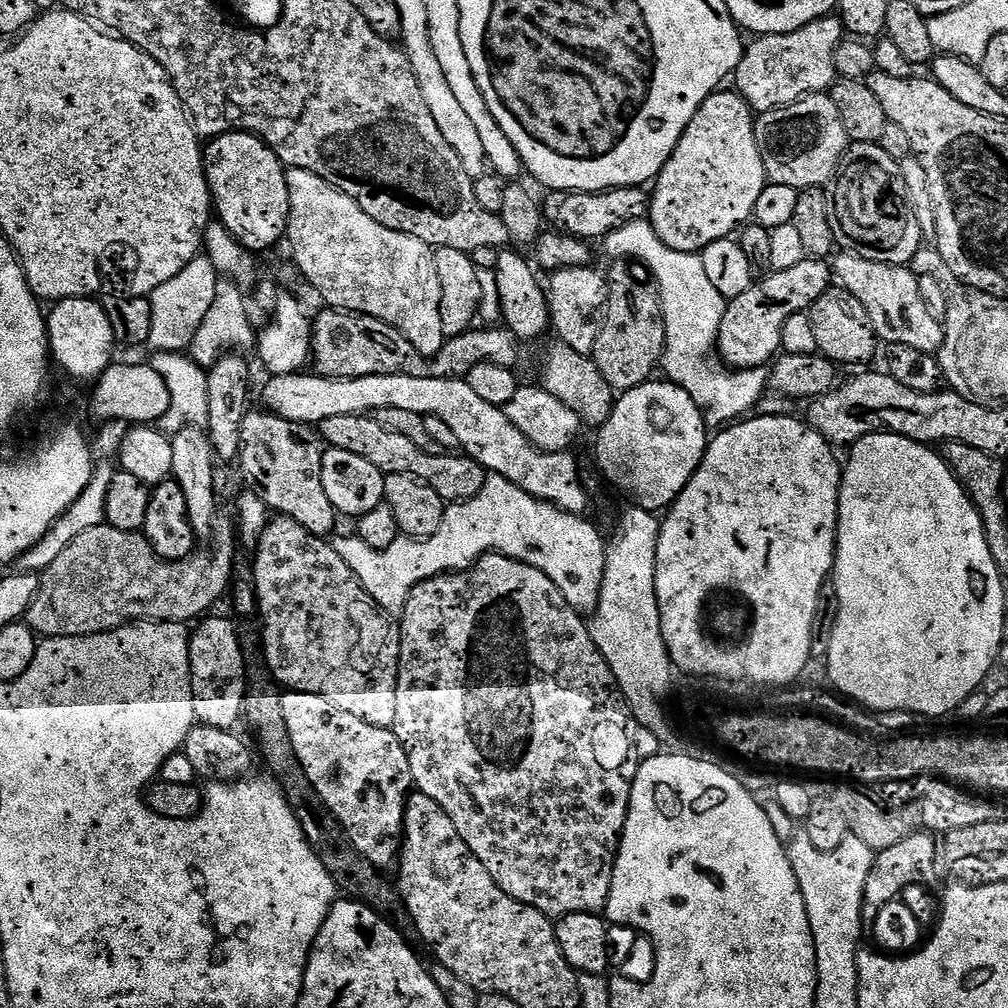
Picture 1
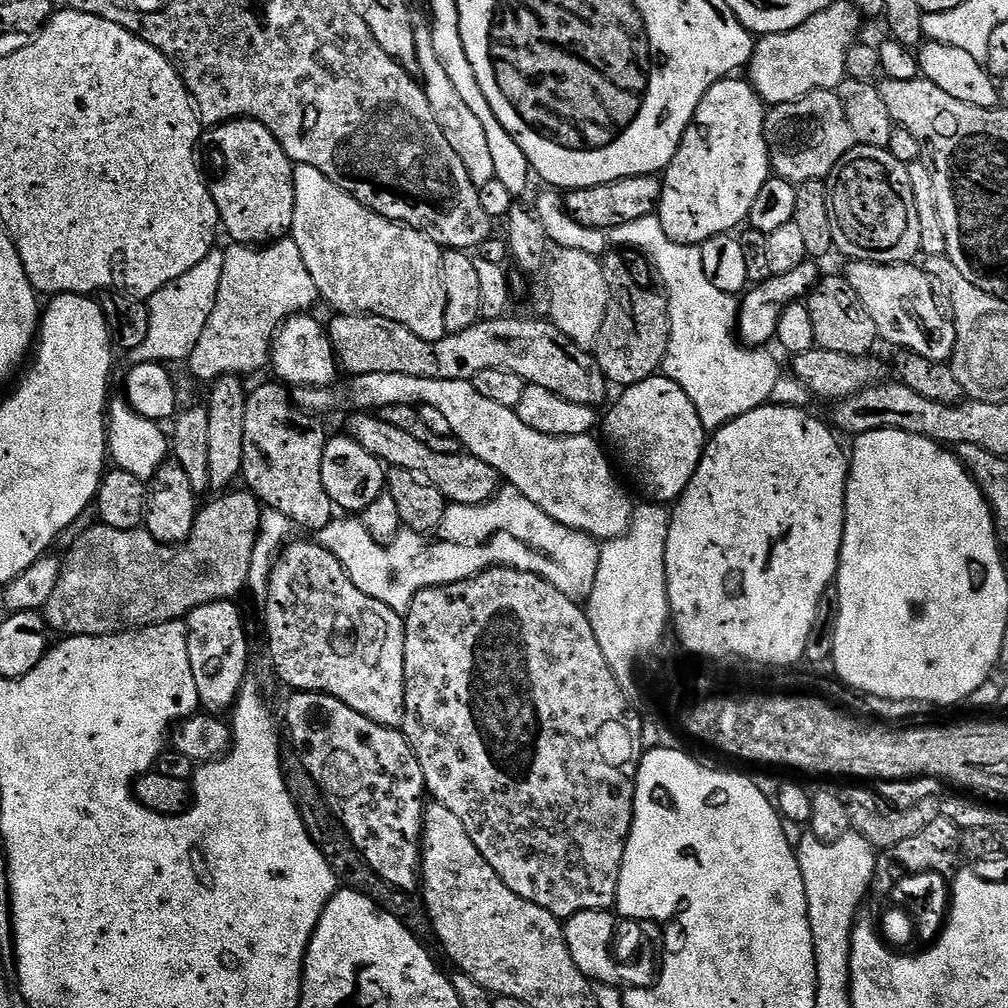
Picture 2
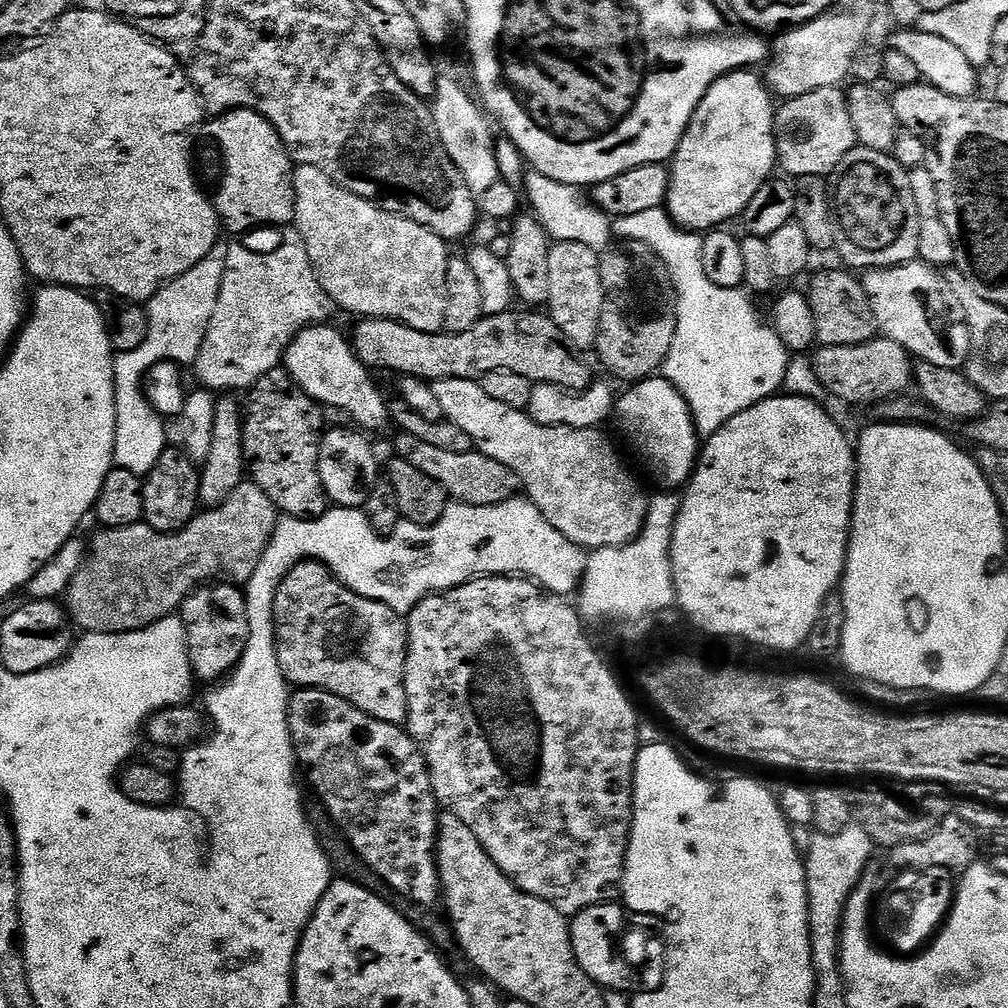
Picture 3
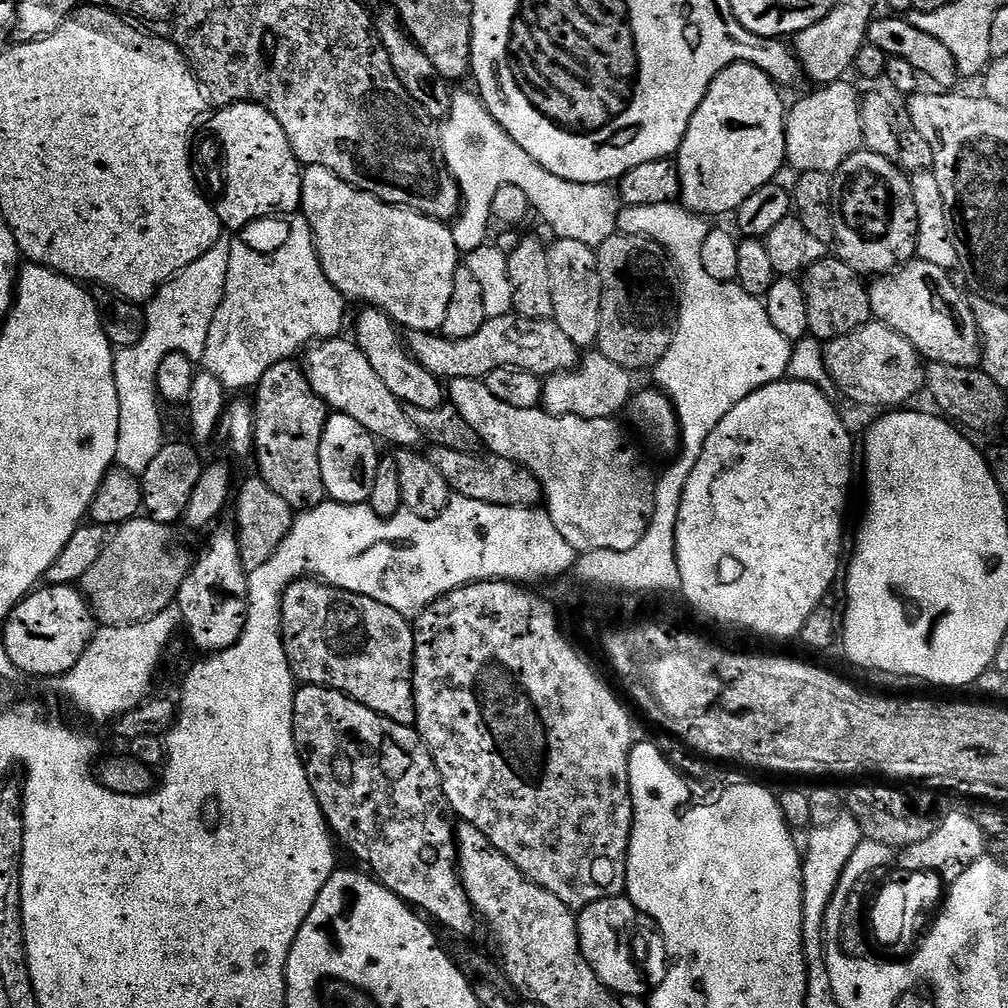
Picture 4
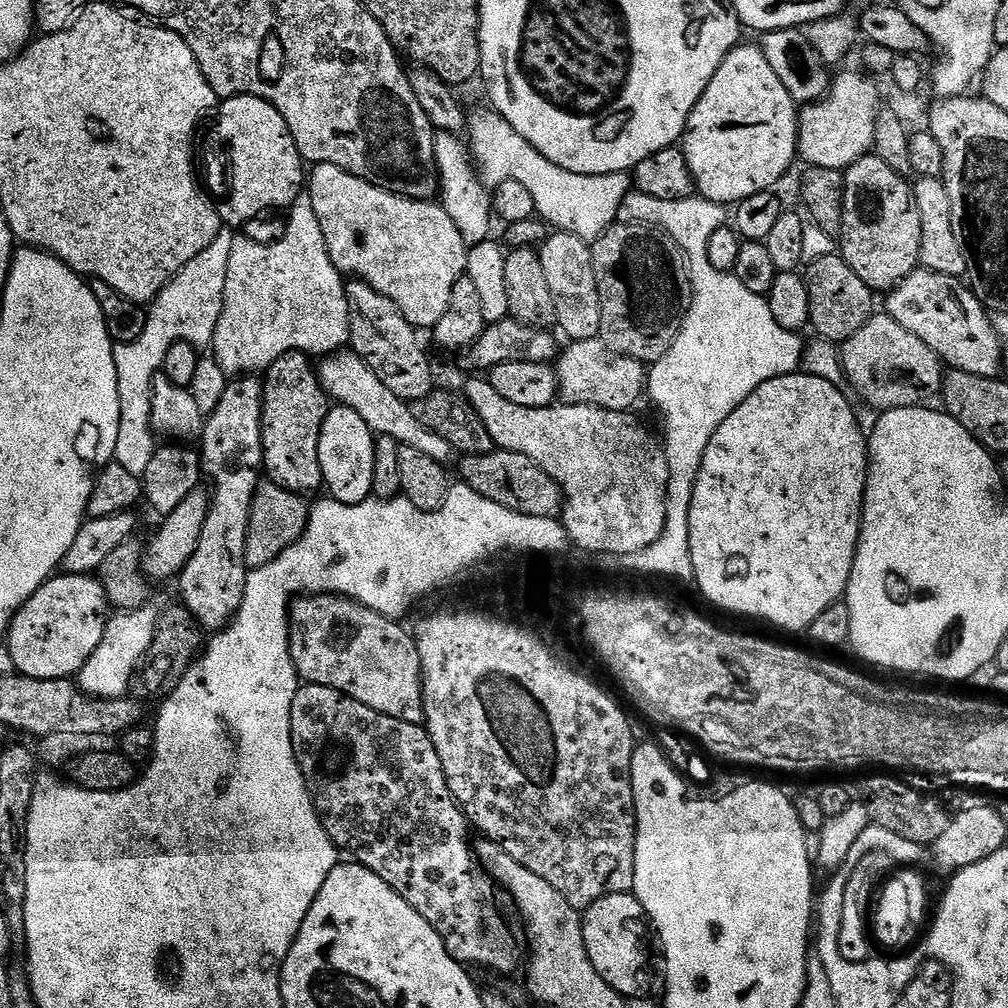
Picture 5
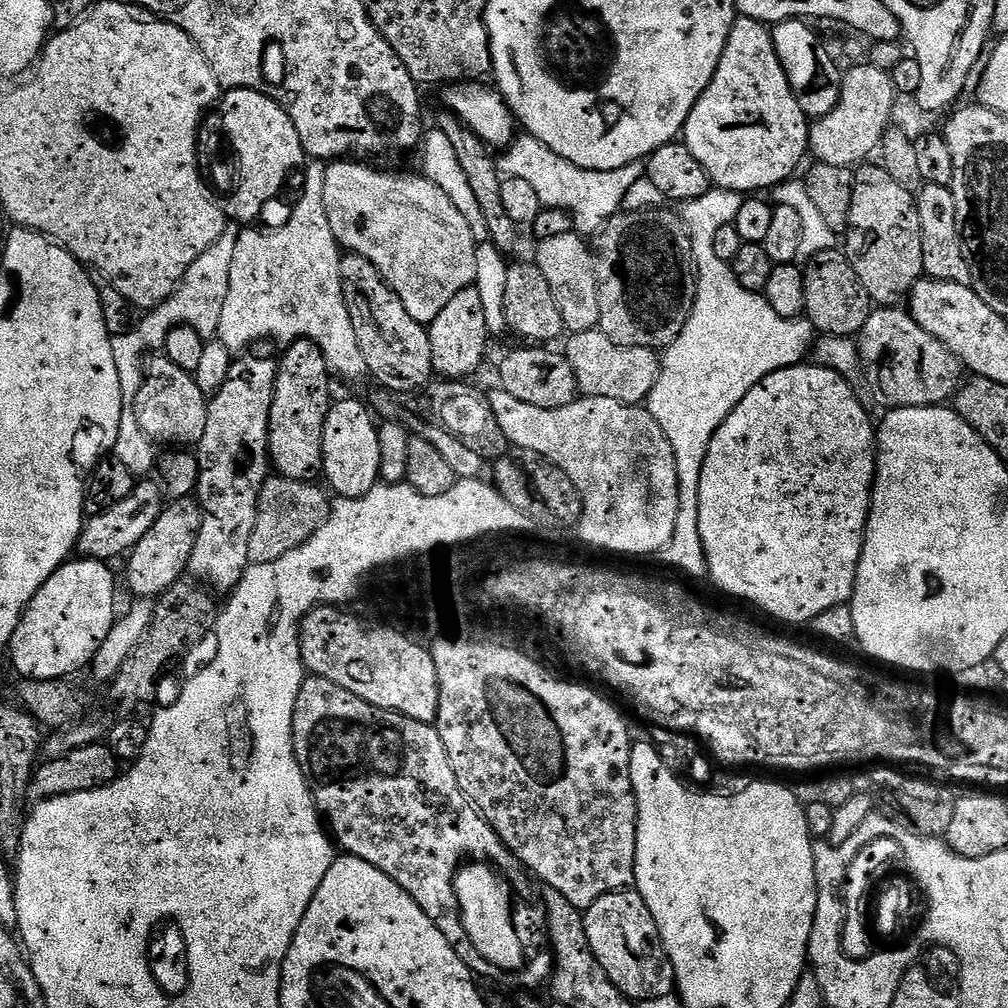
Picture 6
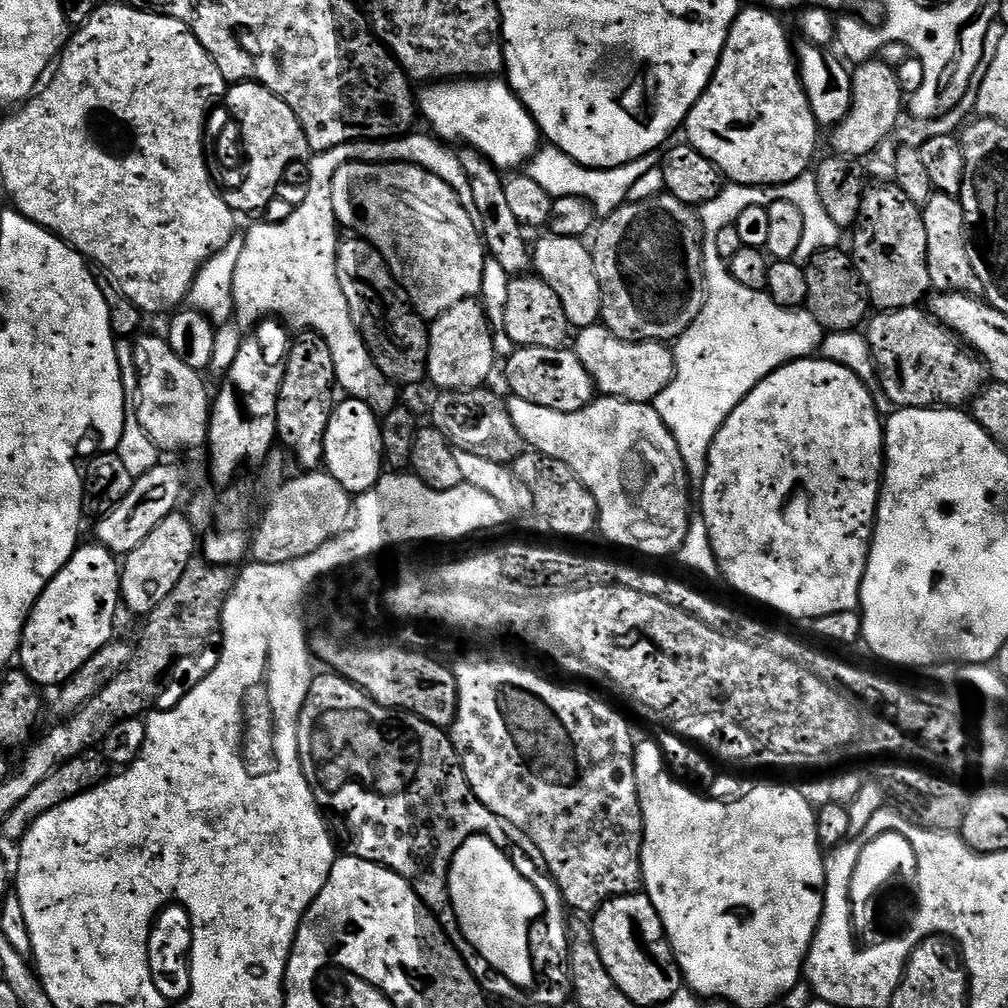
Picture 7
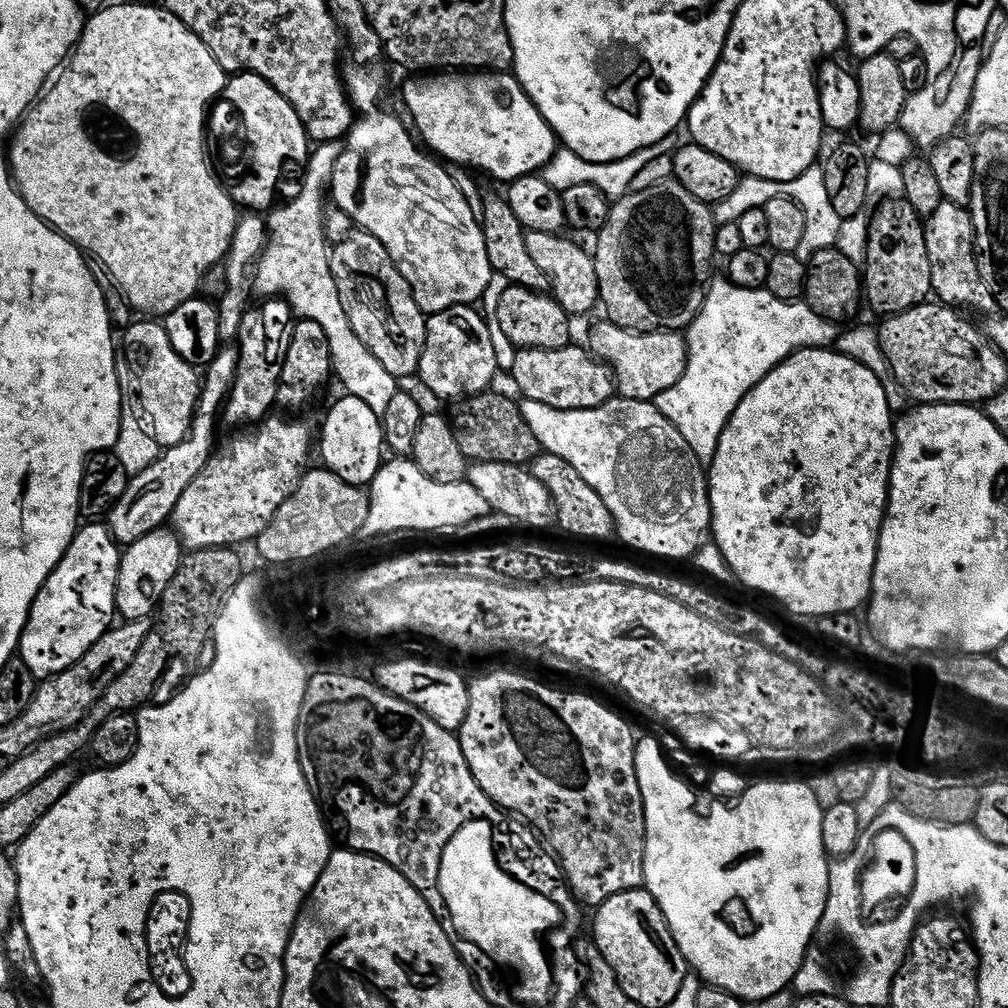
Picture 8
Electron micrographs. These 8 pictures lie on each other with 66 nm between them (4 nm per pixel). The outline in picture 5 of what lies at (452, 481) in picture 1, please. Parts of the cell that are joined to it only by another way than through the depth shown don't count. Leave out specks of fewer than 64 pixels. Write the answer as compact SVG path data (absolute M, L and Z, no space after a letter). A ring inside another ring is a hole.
M493 450L481 456L464 456L461 459L459 479L469 484L482 498L490 498L490 502L498 502L498 506L506 506L506 510L514 510L523 516L534 518L556 518L564 507L564 489L542 470L526 454Z

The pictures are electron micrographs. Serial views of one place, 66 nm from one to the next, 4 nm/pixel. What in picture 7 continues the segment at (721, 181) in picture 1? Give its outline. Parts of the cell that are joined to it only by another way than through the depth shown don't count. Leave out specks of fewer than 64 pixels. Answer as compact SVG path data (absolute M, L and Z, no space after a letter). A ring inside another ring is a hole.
M763 6L741 7L735 22L730 26L730 34L726 38L726 46L722 50L712 80L690 110L686 121L687 143L698 150L698 154L710 158L721 177L736 186L792 184L808 167L809 171L817 159L818 125L800 81L794 44L792 48L788 41L788 32L776 16L779 15L775 11Z

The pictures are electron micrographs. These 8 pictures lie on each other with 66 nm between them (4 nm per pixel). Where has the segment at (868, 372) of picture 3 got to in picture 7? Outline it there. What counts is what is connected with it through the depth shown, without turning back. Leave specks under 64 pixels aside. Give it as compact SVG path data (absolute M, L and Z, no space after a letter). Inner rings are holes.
M923 307L877 311L867 321L866 335L874 354L879 387L884 387L896 408L964 406L976 399L989 379L983 360Z

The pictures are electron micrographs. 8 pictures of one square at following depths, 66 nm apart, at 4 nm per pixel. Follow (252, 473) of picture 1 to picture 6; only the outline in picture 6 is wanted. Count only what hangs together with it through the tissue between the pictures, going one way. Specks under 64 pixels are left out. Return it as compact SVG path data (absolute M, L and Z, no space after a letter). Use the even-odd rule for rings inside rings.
M296 340L290 345L287 345L283 349L284 357L279 357L276 365L276 381L274 382L274 398L272 399L272 405L270 406L270 430L268 431L268 454L270 457L270 464L273 469L279 475L290 478L291 480L297 480L298 482L316 482L321 479L324 470L324 427L326 426L326 418L328 417L328 411L331 410L334 403L334 395L332 396L332 384L330 379L330 373L328 370L328 363L326 358L322 354L320 347L313 342L313 340Z

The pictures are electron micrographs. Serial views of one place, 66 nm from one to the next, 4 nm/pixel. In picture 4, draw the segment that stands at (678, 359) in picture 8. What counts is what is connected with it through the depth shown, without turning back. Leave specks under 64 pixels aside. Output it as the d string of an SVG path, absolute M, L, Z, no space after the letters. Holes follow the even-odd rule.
M592 350L581 359L578 367L571 372L555 372L544 380L544 411L555 416L577 416L578 418L615 417L629 407L634 396L632 390L633 373L627 368L618 366L618 362L610 362L600 351Z

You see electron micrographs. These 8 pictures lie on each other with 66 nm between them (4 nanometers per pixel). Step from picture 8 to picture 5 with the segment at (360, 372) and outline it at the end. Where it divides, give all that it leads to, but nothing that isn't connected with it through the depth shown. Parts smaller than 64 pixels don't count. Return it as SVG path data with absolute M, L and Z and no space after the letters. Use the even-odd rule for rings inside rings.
M301 195L287 216L288 225L277 240L259 244L248 236L237 235L230 250L222 318L218 318L210 349L229 378L263 373L282 354L306 352L323 358L349 343L346 280L326 250L311 196Z

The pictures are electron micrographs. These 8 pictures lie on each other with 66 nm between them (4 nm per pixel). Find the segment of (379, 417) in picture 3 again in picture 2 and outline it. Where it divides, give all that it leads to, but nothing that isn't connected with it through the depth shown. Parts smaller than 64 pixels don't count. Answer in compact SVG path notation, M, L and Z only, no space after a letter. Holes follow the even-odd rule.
M312 314L289 316L276 336L272 339L271 371L276 371L275 379L285 386L297 388L327 388L335 385L338 361L336 351L328 337L327 327L312 317Z

